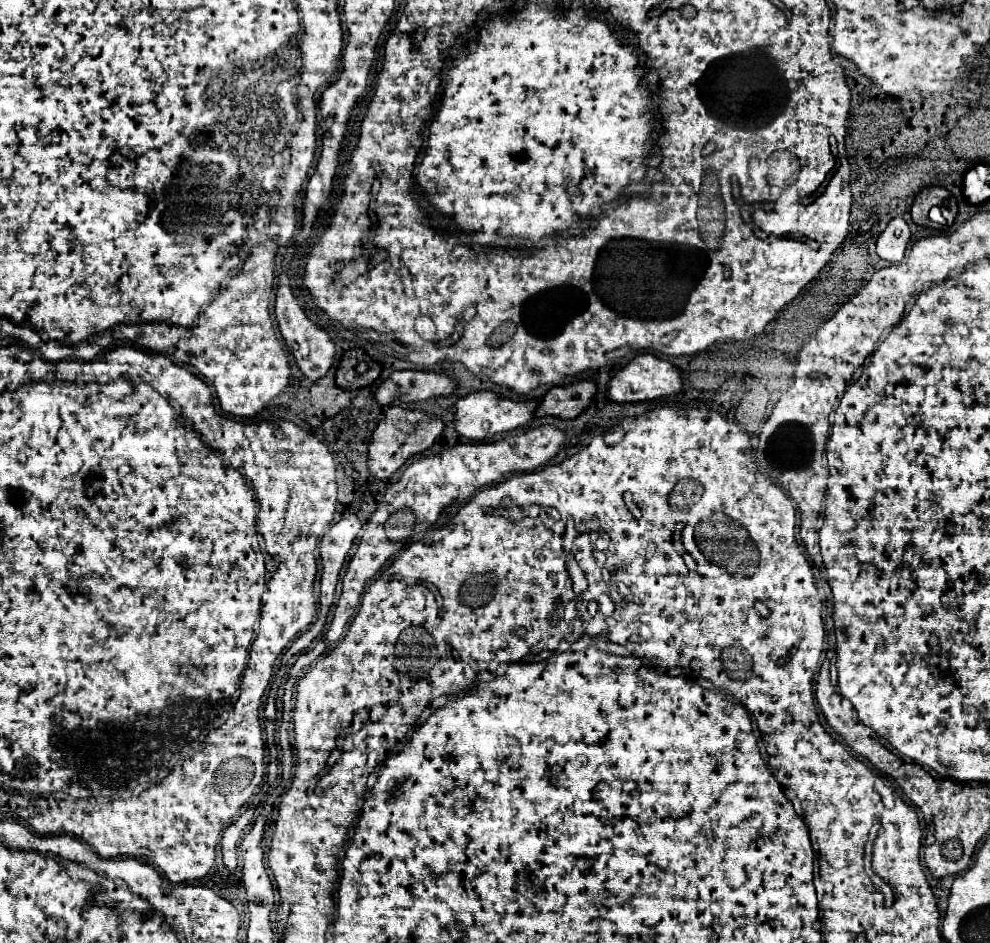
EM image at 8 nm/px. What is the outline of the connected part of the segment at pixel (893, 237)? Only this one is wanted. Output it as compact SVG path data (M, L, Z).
M903 217L889 221L887 229L877 237L877 255L889 263L899 263L905 257L911 233Z

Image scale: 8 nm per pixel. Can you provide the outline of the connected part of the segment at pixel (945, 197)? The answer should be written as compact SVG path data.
M925 187L913 201L913 207L911 207L911 217L913 217L913 223L917 225L923 225L923 227L939 227L935 225L933 221L929 221L927 213L931 207L939 207L943 217L947 219L947 225L953 225L955 221L955 215L957 215L957 201L953 199L953 195L943 189L943 187Z

